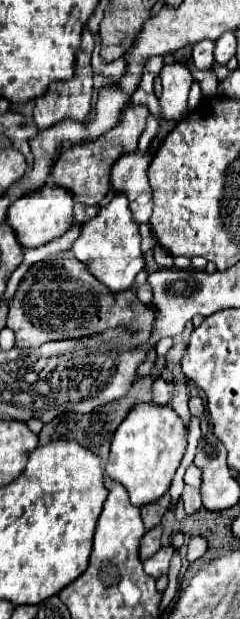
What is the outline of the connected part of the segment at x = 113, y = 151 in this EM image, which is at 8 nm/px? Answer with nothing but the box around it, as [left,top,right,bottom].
[52,106,148,206]

